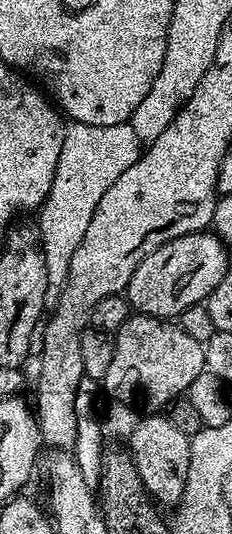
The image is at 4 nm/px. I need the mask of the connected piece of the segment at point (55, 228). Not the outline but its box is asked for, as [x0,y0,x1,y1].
[37,121,143,297]

